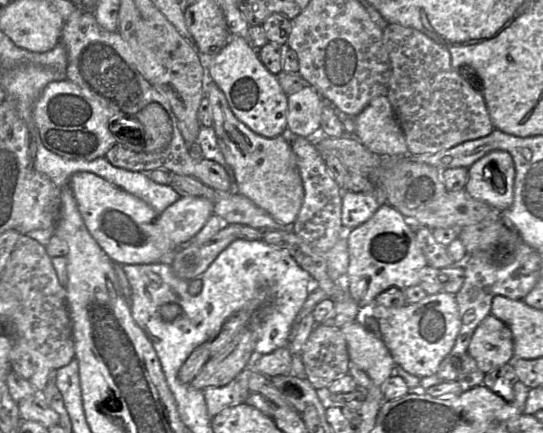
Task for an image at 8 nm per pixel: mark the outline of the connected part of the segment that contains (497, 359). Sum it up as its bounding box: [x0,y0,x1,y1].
[467,314,514,374]

